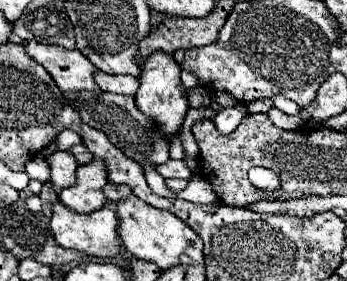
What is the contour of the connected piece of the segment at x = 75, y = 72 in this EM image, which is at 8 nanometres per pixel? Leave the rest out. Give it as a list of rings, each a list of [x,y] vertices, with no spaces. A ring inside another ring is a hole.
[[[29,40],[23,46],[25,52],[51,74],[61,90],[91,90],[95,94],[101,92],[93,82],[95,66],[77,48],[67,50],[57,44],[41,44],[35,40]]]

